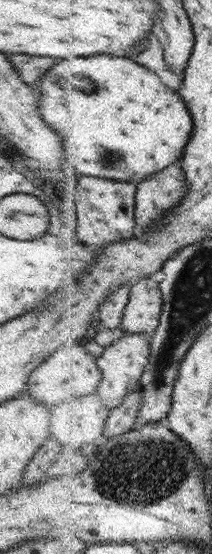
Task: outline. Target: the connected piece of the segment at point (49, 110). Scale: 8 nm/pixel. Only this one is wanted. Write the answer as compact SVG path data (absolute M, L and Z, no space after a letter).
M77 57L55 63L43 74L37 91L39 109L47 125L61 136L66 151L67 167L73 167L73 141L77 149L75 167L91 177L128 182L137 187L186 155L185 149L195 133L195 118L178 87L163 83L157 73L125 57Z

